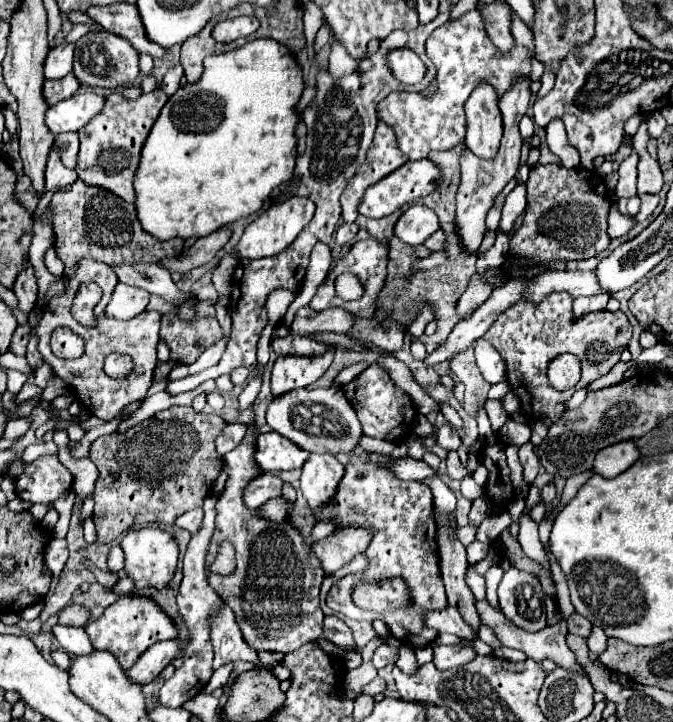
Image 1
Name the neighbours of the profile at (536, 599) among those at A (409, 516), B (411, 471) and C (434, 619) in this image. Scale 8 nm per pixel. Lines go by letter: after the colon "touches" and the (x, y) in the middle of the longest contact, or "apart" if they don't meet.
A: apart
B: apart
C: apart

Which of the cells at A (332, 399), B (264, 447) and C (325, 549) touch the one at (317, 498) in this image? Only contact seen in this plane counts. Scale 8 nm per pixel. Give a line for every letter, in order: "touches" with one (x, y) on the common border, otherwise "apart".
A: touches (323, 453)
B: touches (306, 461)
C: apart

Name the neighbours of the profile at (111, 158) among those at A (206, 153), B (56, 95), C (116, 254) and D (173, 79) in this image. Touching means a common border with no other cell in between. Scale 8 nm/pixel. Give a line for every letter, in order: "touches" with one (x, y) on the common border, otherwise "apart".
A: touches (142, 147)
B: apart
C: touches (105, 190)
D: touches (164, 92)

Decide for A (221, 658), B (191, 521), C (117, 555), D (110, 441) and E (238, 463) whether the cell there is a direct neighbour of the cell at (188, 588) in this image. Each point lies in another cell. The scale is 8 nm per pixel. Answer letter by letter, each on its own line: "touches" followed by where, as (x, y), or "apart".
A: touches (210, 637)
B: touches (201, 523)
C: apart
D: touches (204, 499)
E: touches (212, 530)

